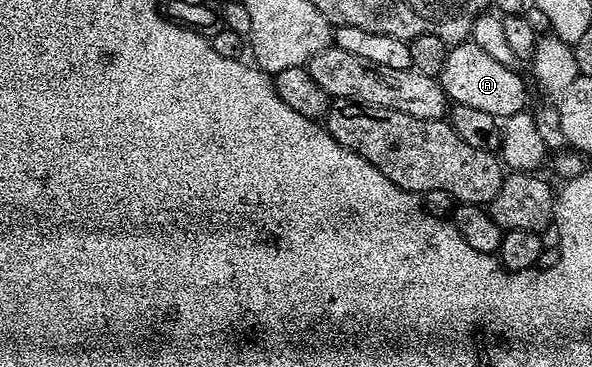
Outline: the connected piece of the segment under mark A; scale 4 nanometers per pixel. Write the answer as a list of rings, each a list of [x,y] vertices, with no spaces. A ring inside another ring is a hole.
[[[470,40],[454,43],[445,56],[445,68],[439,73],[439,83],[443,91],[454,104],[466,104],[481,112],[489,112],[497,120],[513,116],[517,112],[527,110],[527,86],[518,74],[515,66],[501,64],[501,60],[493,60],[482,48]]]

